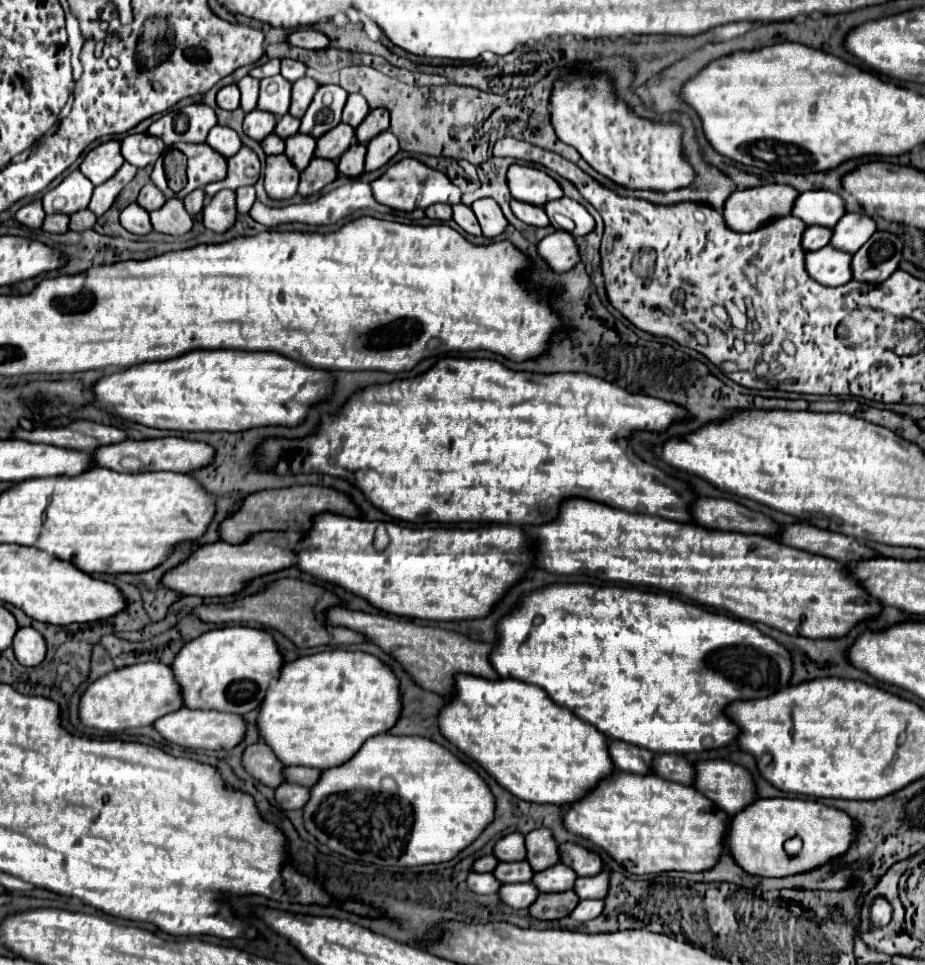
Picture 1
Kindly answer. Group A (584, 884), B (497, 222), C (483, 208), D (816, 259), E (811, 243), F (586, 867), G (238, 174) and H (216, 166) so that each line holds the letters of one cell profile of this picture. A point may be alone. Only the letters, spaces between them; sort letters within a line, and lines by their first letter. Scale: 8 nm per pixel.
A
B C
D
E
F
G
H

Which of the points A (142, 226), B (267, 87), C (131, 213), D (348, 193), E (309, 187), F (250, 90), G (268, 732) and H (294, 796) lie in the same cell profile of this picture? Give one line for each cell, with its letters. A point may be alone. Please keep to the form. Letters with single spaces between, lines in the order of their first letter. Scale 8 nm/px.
A C
B
D
E
F
G
H

